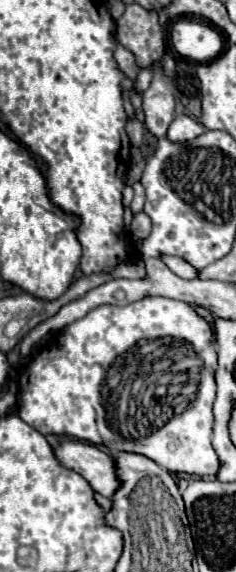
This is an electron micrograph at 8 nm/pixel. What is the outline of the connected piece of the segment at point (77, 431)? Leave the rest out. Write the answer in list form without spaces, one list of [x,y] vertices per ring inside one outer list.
[[[145,297],[125,307],[101,305],[87,317],[67,325],[57,341],[33,359],[21,379],[17,415],[43,435],[69,435],[105,445],[111,451],[139,453],[171,473],[217,475],[219,457],[211,445],[215,365],[217,351],[211,325],[189,303]]]

